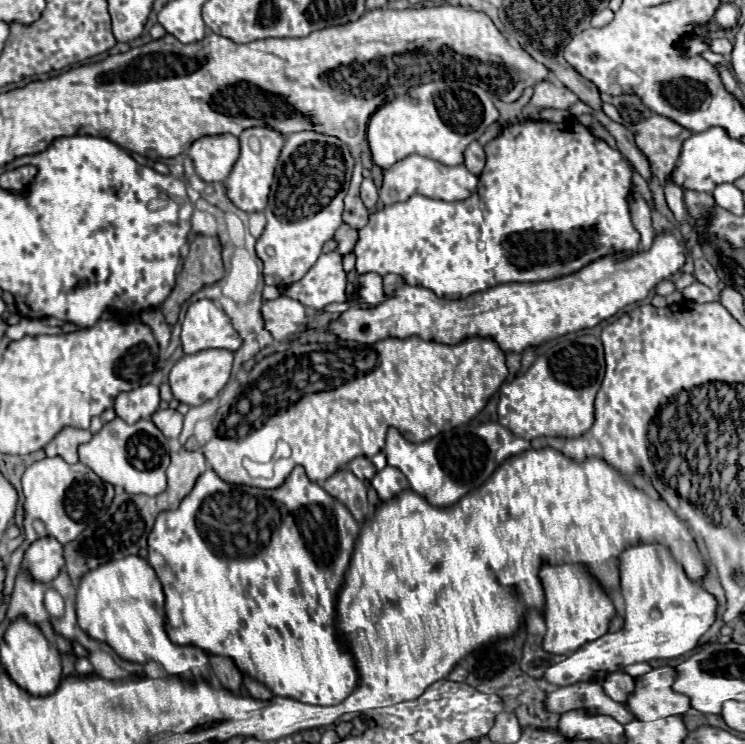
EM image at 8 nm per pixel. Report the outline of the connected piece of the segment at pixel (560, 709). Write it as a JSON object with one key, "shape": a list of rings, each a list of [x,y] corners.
{"shape":[[[578,682],[578,684],[562,686],[556,692],[548,694],[546,708],[558,714],[584,708],[590,714],[612,716],[620,724],[628,724],[634,718],[624,704],[618,704],[612,698],[608,698],[598,682]]]}

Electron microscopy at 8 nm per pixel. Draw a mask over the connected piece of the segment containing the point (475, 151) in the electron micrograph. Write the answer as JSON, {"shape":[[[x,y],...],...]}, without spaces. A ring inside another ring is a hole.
{"shape":[[[472,142],[466,150],[464,150],[464,166],[472,172],[472,174],[480,174],[482,168],[484,168],[484,162],[486,162],[486,154],[484,154],[484,148],[478,144],[478,142]]]}

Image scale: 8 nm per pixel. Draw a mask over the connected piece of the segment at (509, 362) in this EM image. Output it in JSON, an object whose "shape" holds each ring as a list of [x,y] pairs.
{"shape":[[[514,352],[506,354],[506,365],[508,366],[509,371],[506,382],[509,382],[514,379],[521,365],[521,358],[522,358],[521,354],[517,354]]]}

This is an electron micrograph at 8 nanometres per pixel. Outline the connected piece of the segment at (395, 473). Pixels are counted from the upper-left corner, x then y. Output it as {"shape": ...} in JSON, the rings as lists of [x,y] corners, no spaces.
{"shape":[[[386,466],[384,470],[378,470],[374,474],[374,478],[370,480],[370,484],[378,492],[380,500],[390,500],[392,496],[396,496],[398,492],[408,488],[406,476],[398,468],[392,468],[392,466]]]}

